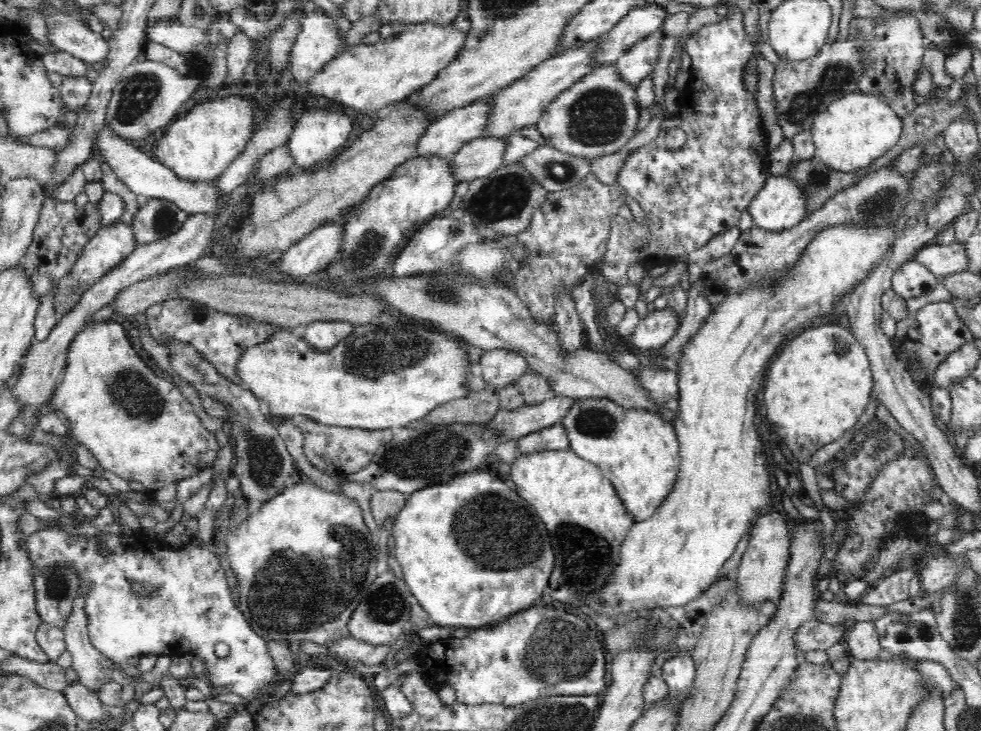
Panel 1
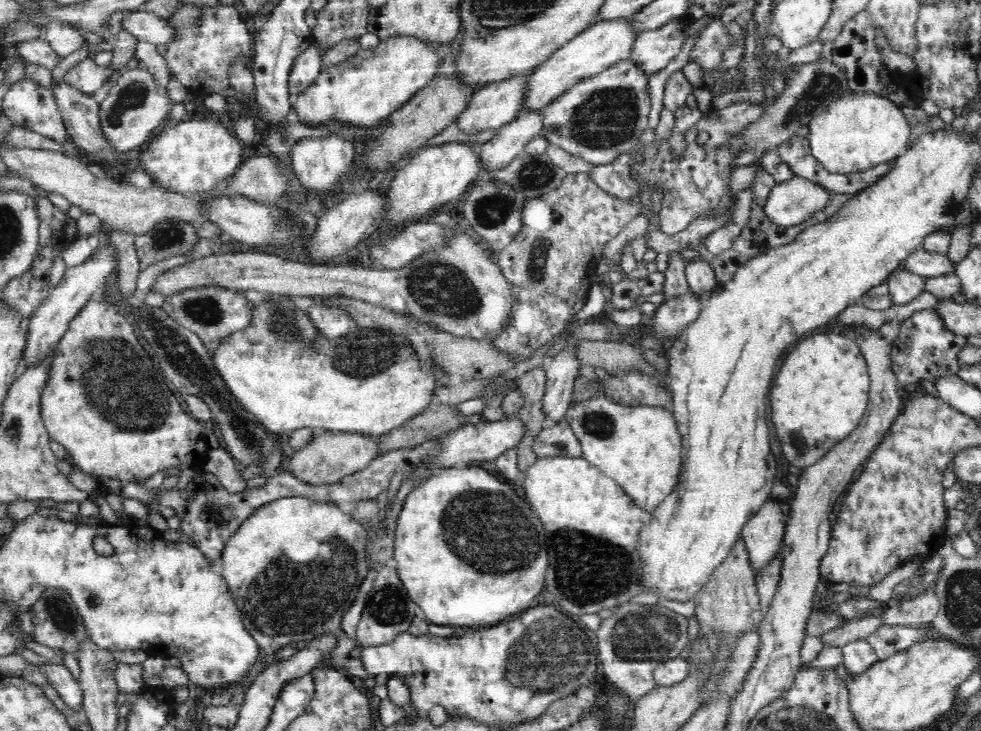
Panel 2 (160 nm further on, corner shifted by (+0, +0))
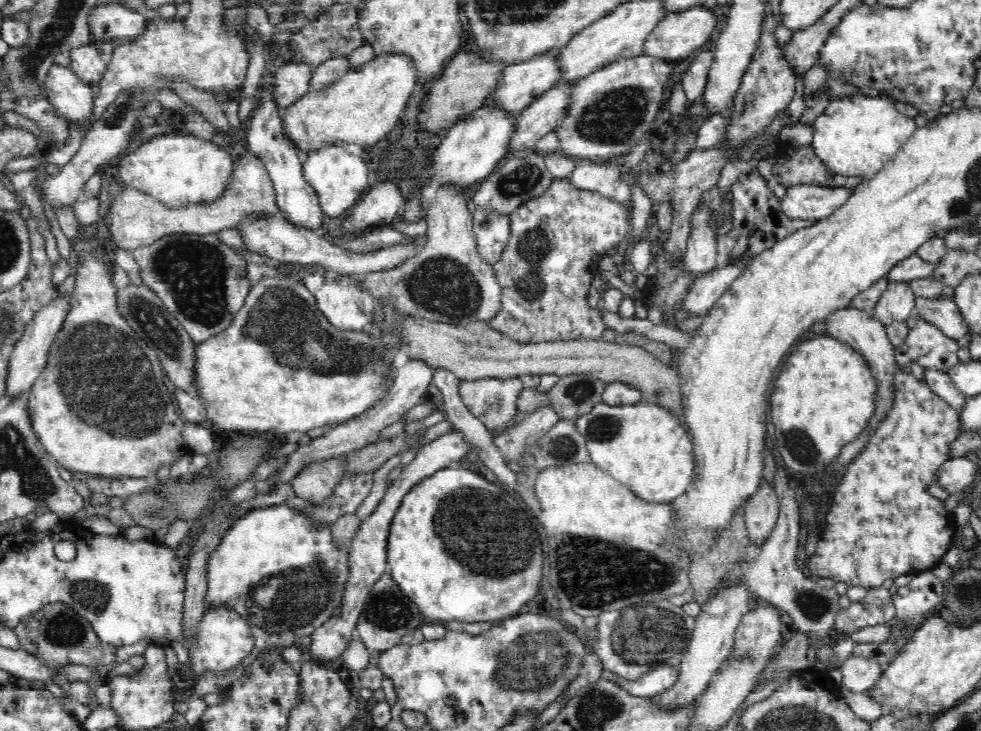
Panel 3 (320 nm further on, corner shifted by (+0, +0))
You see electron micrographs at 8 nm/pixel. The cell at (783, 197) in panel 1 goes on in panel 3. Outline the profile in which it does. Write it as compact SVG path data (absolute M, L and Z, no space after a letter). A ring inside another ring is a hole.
M796 184L790 186L779 200L779 211L790 220L806 223L808 220L820 220L830 216L846 200L852 191L846 187L814 186L814 184Z

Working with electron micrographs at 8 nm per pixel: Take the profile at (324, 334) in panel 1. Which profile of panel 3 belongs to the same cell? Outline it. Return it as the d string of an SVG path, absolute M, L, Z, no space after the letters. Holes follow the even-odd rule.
M326 277L313 297L319 311L338 330L365 330L373 320L376 302L357 286L357 279L349 277Z

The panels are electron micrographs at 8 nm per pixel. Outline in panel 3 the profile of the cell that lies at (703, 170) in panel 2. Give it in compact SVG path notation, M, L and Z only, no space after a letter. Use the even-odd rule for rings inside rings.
M580 160L568 178L577 188L598 192L620 203L627 204L632 198L629 182L625 180L620 165L605 166L604 163L595 164Z

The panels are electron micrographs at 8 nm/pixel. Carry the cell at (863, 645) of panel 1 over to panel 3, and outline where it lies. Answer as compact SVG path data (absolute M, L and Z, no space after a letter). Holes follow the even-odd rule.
M853 654L842 664L840 675L843 684L850 690L866 693L878 682L883 668L884 666L880 665L876 660Z

